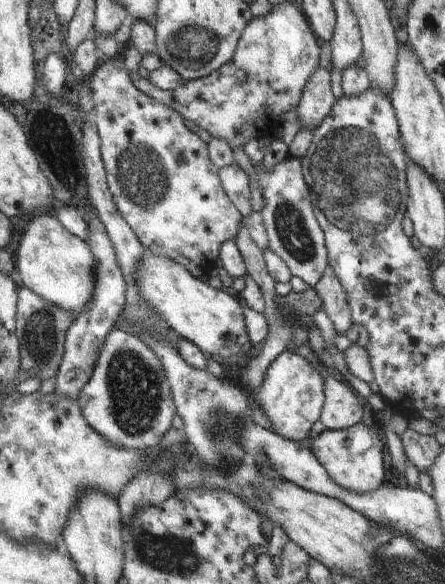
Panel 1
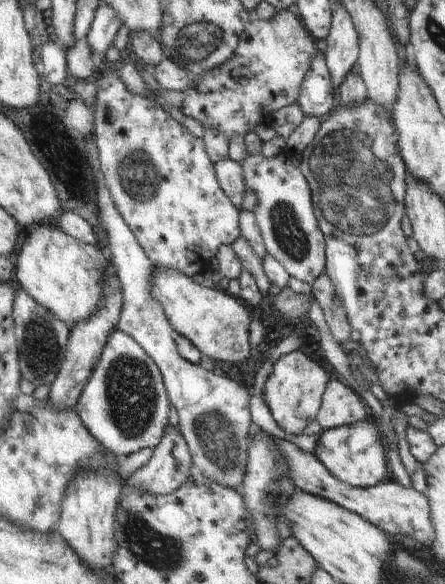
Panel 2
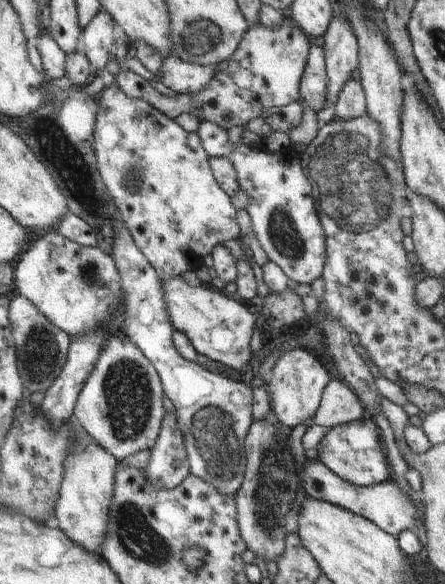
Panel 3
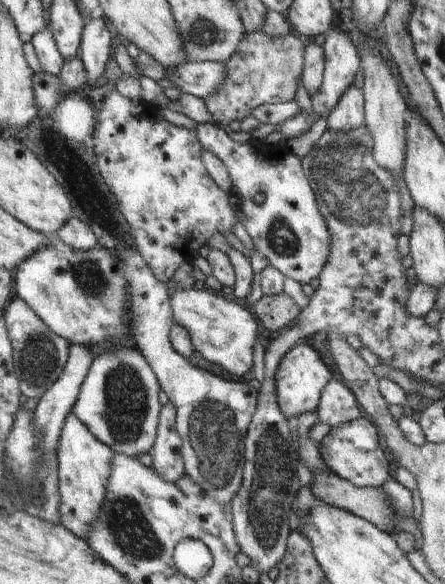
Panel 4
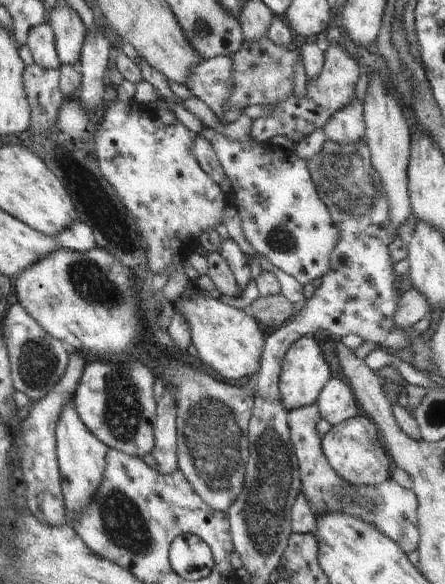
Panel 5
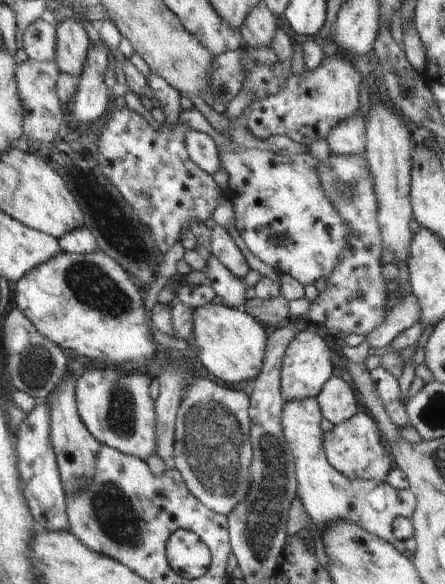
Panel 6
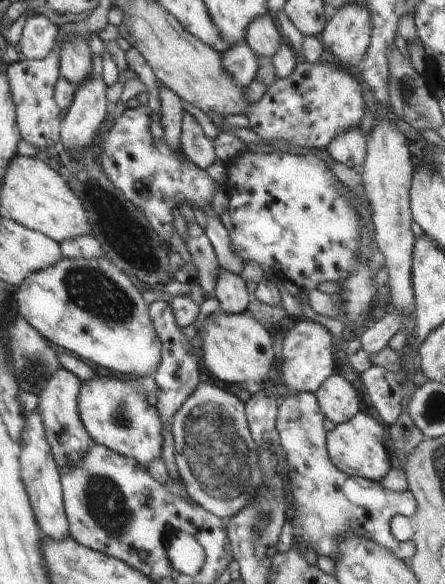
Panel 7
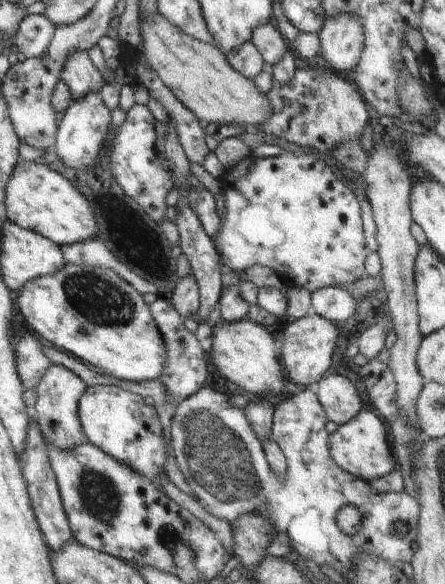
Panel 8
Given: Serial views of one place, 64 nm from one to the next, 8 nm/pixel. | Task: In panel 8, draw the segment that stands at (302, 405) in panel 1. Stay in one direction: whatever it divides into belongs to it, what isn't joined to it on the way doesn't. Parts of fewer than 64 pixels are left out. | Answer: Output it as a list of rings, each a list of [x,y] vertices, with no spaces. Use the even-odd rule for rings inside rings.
[[[315,313],[297,320],[288,319],[288,326],[284,330],[284,341],[282,341],[282,355],[279,359],[284,371],[288,373],[291,384],[315,389],[322,377],[331,373],[332,354],[340,334],[341,330],[336,330],[334,322]]]

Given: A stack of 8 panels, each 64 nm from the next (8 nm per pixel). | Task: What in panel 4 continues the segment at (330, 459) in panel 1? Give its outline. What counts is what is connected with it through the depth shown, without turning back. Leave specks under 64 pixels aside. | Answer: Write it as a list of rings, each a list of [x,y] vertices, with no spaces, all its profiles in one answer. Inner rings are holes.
[[[366,415],[331,428],[318,444],[320,456],[333,474],[360,488],[376,488],[390,478],[390,464],[378,443],[380,430]]]

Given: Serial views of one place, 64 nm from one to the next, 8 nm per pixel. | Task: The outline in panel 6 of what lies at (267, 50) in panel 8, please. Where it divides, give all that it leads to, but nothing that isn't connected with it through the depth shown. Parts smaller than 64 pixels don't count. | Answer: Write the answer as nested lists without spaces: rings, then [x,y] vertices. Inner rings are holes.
[[[261,1],[258,6],[248,12],[239,30],[244,45],[251,48],[271,46],[274,32],[276,32],[276,20],[270,9]]]

